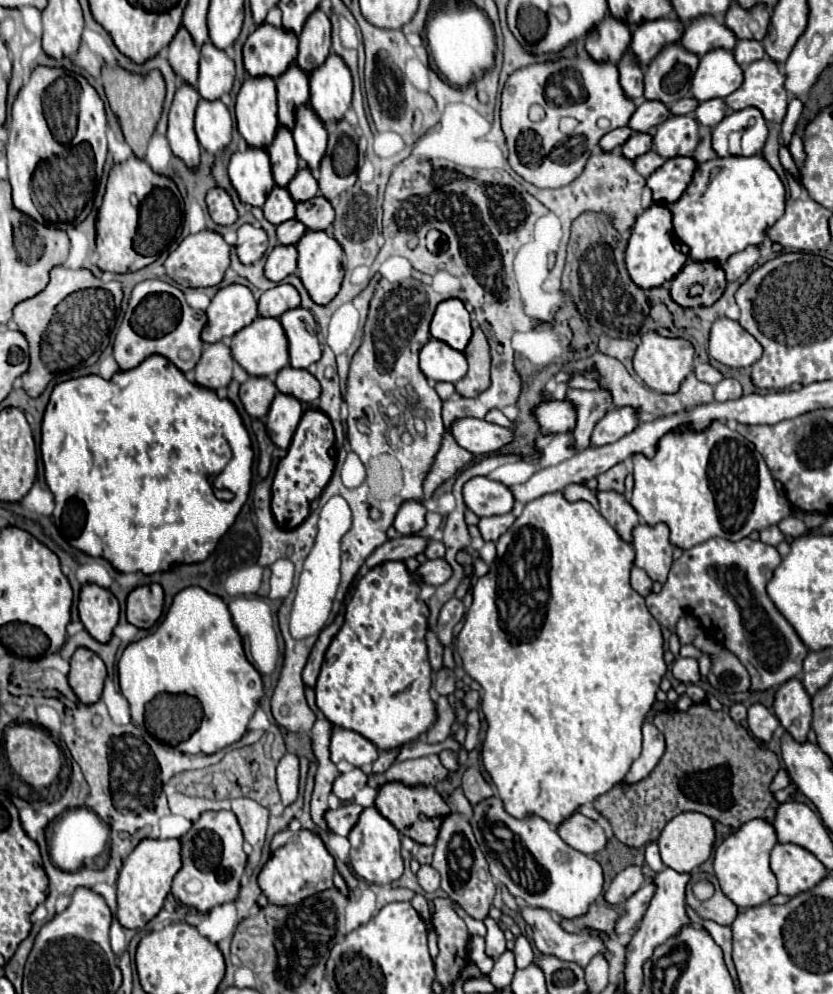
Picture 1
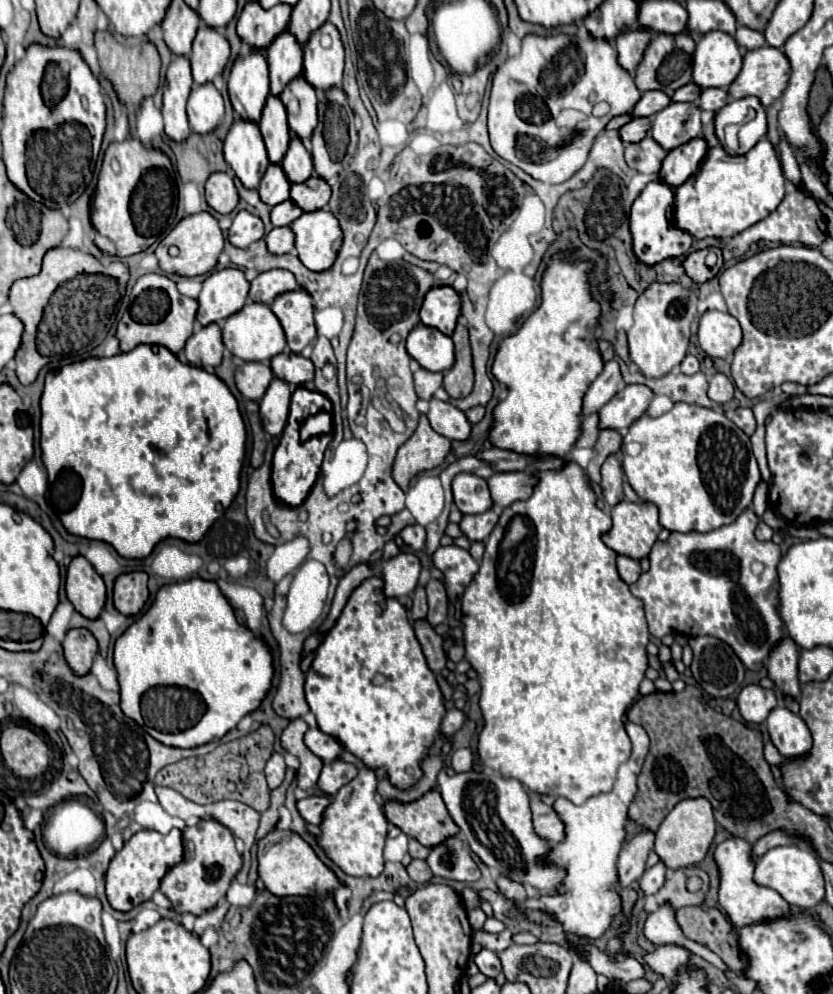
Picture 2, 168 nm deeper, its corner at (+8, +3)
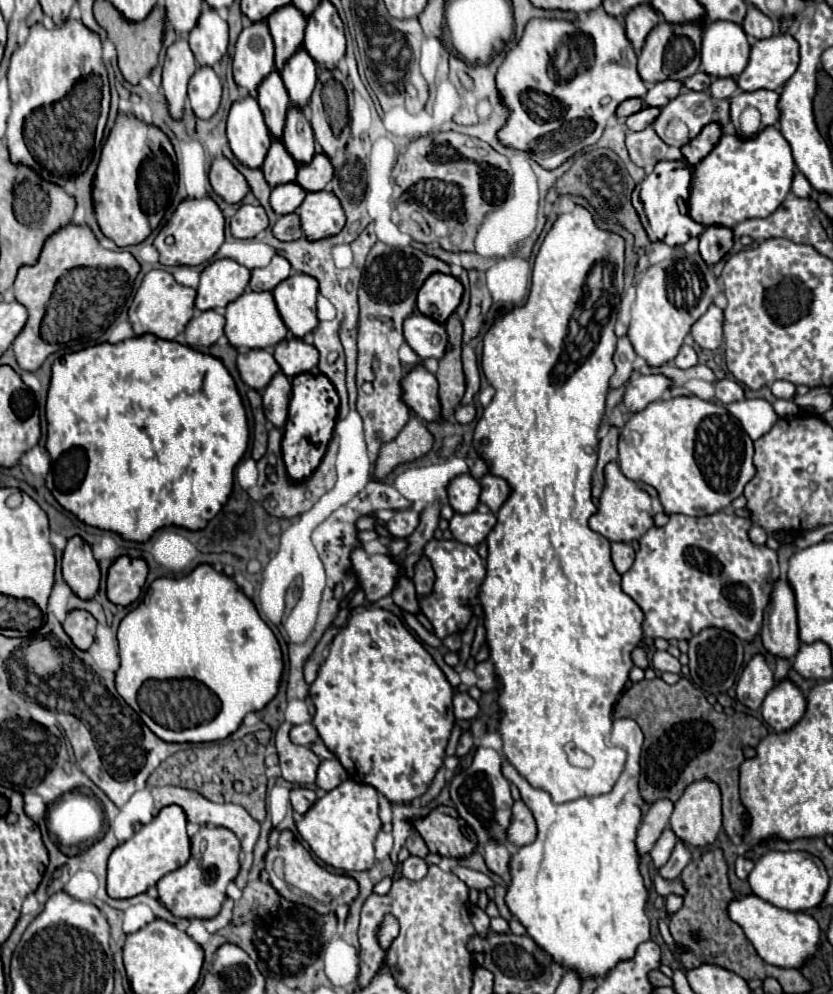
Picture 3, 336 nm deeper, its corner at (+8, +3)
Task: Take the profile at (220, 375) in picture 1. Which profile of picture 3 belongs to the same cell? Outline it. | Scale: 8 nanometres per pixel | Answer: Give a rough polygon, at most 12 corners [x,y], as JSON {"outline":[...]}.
{"outline":[[201,311],[185,327],[187,345],[207,349],[223,335],[225,317]]}

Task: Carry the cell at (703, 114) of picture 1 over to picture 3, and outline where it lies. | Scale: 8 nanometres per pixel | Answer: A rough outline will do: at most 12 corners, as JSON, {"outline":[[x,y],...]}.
{"outline":[[731,77],[713,79],[713,99],[729,99],[737,91]]}

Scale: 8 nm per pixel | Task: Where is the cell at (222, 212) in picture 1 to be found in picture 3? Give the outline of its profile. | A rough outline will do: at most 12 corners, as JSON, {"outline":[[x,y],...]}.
{"outline":[[227,157],[213,159],[209,179],[227,203],[249,191]]}

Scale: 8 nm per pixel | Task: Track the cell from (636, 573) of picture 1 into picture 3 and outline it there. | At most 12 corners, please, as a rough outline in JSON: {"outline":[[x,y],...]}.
{"outline":[[611,543],[611,559],[619,573],[633,565],[629,543]]}

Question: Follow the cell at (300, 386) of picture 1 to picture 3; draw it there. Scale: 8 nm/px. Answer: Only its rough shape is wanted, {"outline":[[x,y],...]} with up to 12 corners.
{"outline":[[297,337],[275,345],[275,361],[287,377],[317,367],[315,345]]}

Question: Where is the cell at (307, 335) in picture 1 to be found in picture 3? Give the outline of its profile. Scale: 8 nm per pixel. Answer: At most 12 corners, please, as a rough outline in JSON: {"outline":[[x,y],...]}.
{"outline":[[289,275],[273,289],[287,329],[299,339],[319,325],[317,279]]}

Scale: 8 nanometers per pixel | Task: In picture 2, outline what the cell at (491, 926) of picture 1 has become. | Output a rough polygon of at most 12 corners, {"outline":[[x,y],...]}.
{"outline":[[491,949],[471,955],[471,961],[487,977],[501,973],[499,955]]}

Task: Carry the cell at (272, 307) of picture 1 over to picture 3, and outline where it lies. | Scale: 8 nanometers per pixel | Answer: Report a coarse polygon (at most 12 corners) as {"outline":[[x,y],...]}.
{"outline":[[273,255],[265,269],[251,271],[253,291],[273,291],[291,265],[281,255]]}

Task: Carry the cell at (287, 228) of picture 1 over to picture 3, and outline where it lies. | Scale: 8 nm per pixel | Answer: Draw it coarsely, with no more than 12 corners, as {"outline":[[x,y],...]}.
{"outline":[[295,181],[271,189],[277,215],[293,213],[307,191]]}

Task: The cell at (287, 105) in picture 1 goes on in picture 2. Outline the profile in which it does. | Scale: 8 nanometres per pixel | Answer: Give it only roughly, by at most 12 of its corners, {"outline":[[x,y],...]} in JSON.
{"outline":[[285,31],[265,51],[271,95],[303,73],[303,47]]}

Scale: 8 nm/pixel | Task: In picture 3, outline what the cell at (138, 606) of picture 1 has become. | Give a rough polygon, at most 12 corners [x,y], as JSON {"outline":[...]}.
{"outline":[[117,557],[107,575],[107,597],[133,603],[147,579],[143,559]]}

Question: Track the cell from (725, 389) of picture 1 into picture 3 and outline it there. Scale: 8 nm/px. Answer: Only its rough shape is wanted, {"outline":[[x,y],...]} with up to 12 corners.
{"outline":[[731,379],[717,381],[715,391],[723,403],[745,399],[743,385]]}

